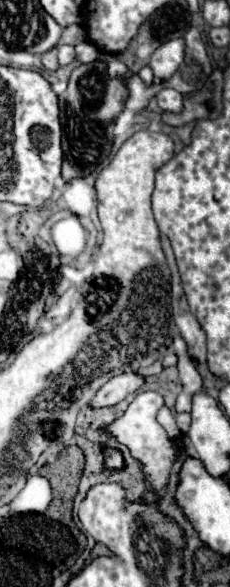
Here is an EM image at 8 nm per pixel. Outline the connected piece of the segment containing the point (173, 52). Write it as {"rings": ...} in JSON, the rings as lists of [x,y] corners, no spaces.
{"rings":[[[170,39],[166,43],[162,43],[150,59],[150,67],[154,71],[154,75],[158,79],[170,79],[174,75],[174,71],[180,67],[180,63],[184,61],[186,55],[186,43],[184,39]]]}

